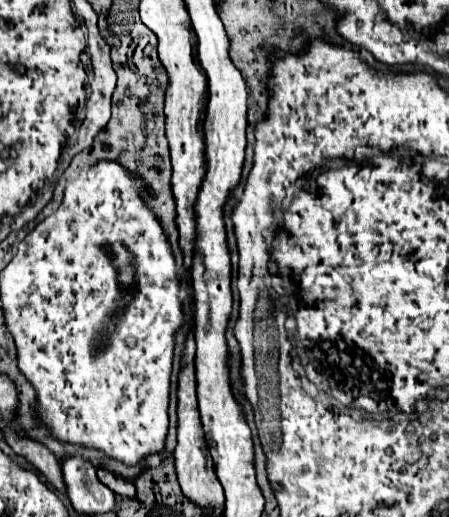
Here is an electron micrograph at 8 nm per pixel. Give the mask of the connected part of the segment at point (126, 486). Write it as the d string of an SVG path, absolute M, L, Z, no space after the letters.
M97 468L97 476L99 480L111 488L115 494L121 494L121 496L135 496L135 486L131 480L125 480L125 478L119 478L115 476L113 472L105 470L105 468Z

